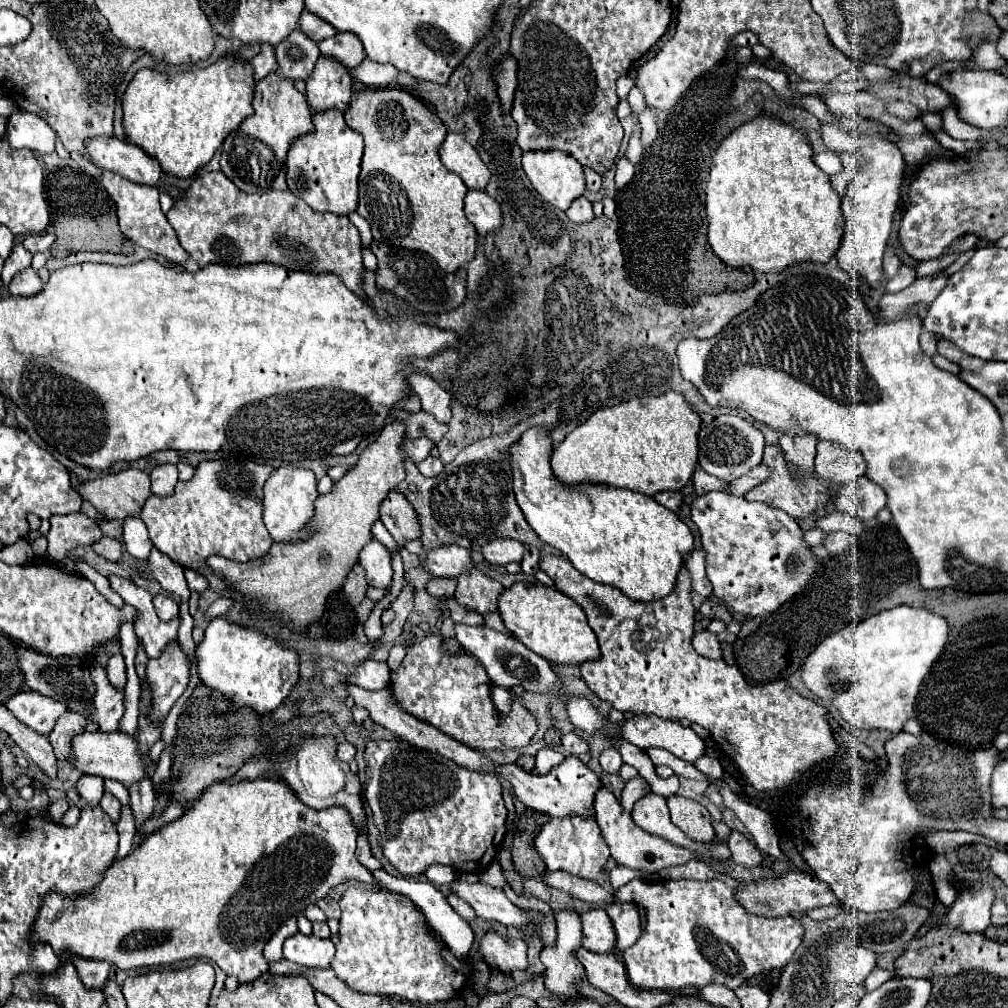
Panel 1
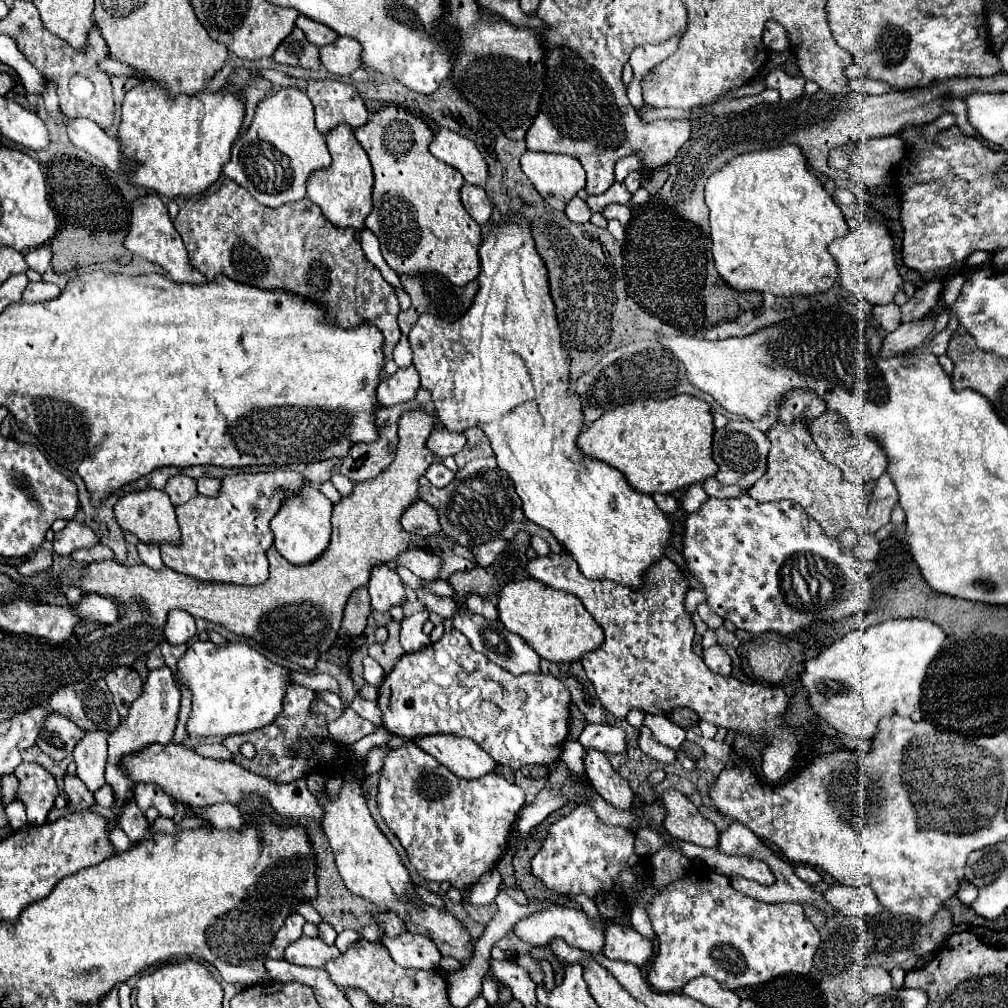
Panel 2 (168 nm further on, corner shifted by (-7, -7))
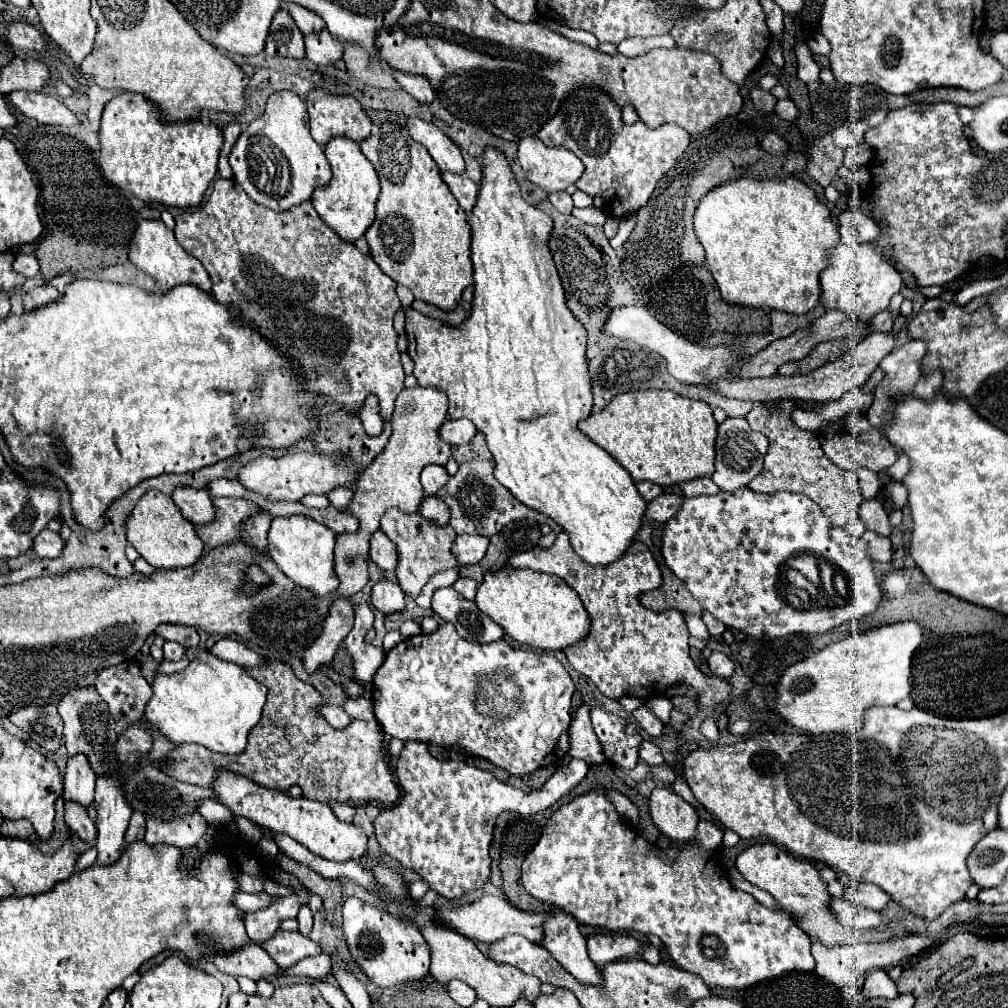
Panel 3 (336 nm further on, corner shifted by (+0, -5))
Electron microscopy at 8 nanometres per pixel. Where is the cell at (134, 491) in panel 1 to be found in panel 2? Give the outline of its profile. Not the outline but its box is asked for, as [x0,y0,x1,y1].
[115,490,181,544]

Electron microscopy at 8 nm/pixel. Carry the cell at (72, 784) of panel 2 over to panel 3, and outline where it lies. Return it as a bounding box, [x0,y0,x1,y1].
[64,802,96,840]

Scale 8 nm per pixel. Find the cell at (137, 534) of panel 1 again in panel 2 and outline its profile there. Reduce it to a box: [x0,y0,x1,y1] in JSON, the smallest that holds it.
[137,542,163,570]

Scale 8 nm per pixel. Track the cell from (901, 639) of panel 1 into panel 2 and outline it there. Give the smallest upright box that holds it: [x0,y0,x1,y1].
[801,618,945,740]

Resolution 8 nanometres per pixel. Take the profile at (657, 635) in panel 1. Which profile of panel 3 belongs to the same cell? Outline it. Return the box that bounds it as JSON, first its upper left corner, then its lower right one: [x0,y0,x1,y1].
[510,532,732,716]

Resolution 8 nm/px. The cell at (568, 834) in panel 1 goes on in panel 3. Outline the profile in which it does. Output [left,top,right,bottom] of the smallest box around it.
[522,792,814,990]

